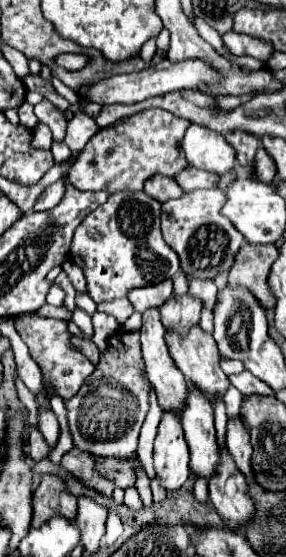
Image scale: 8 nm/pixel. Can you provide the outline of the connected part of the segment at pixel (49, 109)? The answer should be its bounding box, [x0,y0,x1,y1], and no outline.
[34,100,68,140]

